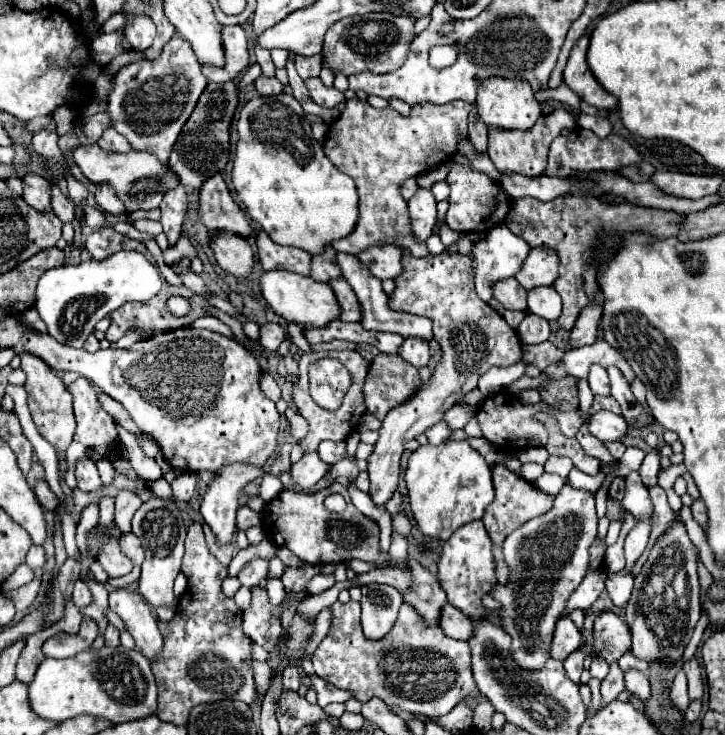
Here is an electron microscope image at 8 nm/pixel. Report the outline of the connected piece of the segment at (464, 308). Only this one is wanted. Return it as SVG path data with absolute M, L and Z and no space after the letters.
M403 251L403 273L395 283L397 289L389 297L391 309L429 317L433 321L435 341L441 345L443 355L431 379L423 383L417 393L413 393L413 399L405 401L405 405L397 405L397 409L389 411L381 423L379 439L367 459L371 479L369 495L377 505L385 505L385 501L389 501L397 489L399 461L405 451L405 443L439 423L449 407L477 387L483 373L487 373L491 367L509 367L521 361L523 353L523 343L517 331L511 329L507 321L495 313L495 309L477 297L471 281L471 257L459 253L441 253L415 259L409 255L409 251Z

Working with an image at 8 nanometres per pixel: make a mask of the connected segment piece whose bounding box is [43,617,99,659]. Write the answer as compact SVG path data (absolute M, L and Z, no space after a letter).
M83 617L83 623L81 623L79 633L75 633L75 635L59 633L57 637L51 637L43 645L43 653L45 653L45 657L55 657L55 659L73 657L79 651L91 647L91 643L95 641L97 635L99 635L99 631L97 631L95 621L89 619L89 617Z

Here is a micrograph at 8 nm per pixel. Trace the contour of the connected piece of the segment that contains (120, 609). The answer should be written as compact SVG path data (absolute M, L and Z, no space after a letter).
M115 589L109 593L109 609L115 611L127 625L135 639L135 647L153 663L163 649L163 639L157 629L157 617L145 599L129 589Z

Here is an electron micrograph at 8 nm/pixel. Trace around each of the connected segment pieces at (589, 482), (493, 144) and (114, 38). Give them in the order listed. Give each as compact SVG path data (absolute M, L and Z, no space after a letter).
M573 469L567 477L567 485L571 485L573 489L585 489L591 493L595 493L601 487L601 483L603 483L603 473L597 473L591 477L591 475L585 475L585 473Z
M559 107L551 117L541 117L531 129L527 131L505 131L505 129L489 129L489 157L501 173L521 173L527 177L541 175L547 165L547 151L551 141L561 133L565 127L575 127L577 119L565 109Z
M125 27L121 31L117 31L117 33L101 33L97 39L93 39L91 41L93 61L99 63L99 65L105 65L113 57L129 53L131 49L123 47L123 33L125 33Z

